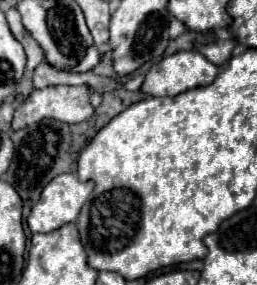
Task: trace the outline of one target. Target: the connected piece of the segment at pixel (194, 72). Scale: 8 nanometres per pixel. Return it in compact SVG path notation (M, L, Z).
M182 50L154 64L140 90L150 96L176 96L190 88L210 84L216 74L218 66L208 62L202 54Z

